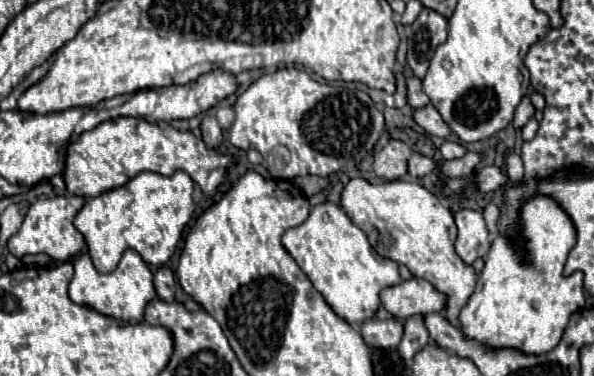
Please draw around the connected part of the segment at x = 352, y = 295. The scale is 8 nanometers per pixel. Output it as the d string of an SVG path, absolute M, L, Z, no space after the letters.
M331 201L315 205L305 223L287 229L283 233L283 245L331 309L351 325L373 317L379 307L379 291L401 281L397 263L381 257L371 247L367 235Z

